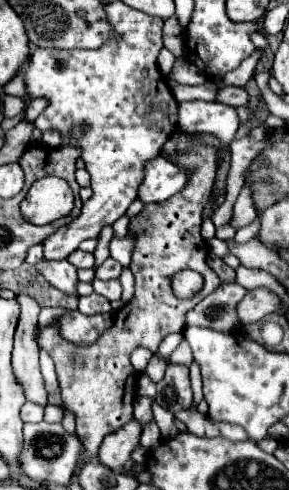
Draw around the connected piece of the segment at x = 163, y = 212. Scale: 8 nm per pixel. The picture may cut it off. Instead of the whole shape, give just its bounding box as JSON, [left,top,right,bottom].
[38,144,220,460]

